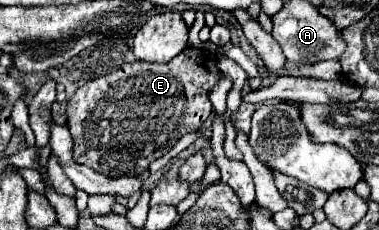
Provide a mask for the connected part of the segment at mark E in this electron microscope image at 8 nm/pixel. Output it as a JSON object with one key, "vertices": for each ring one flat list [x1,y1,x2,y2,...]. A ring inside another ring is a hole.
{"vertices":[[187,48,167,64,123,64,119,70,81,86,67,102,67,128,73,136,73,156,77,164,89,166,95,172,113,178,141,176,149,164,167,154,183,134,197,132,209,118,213,110,209,102,209,90,219,82,221,76,215,64,215,54,199,48]]}

